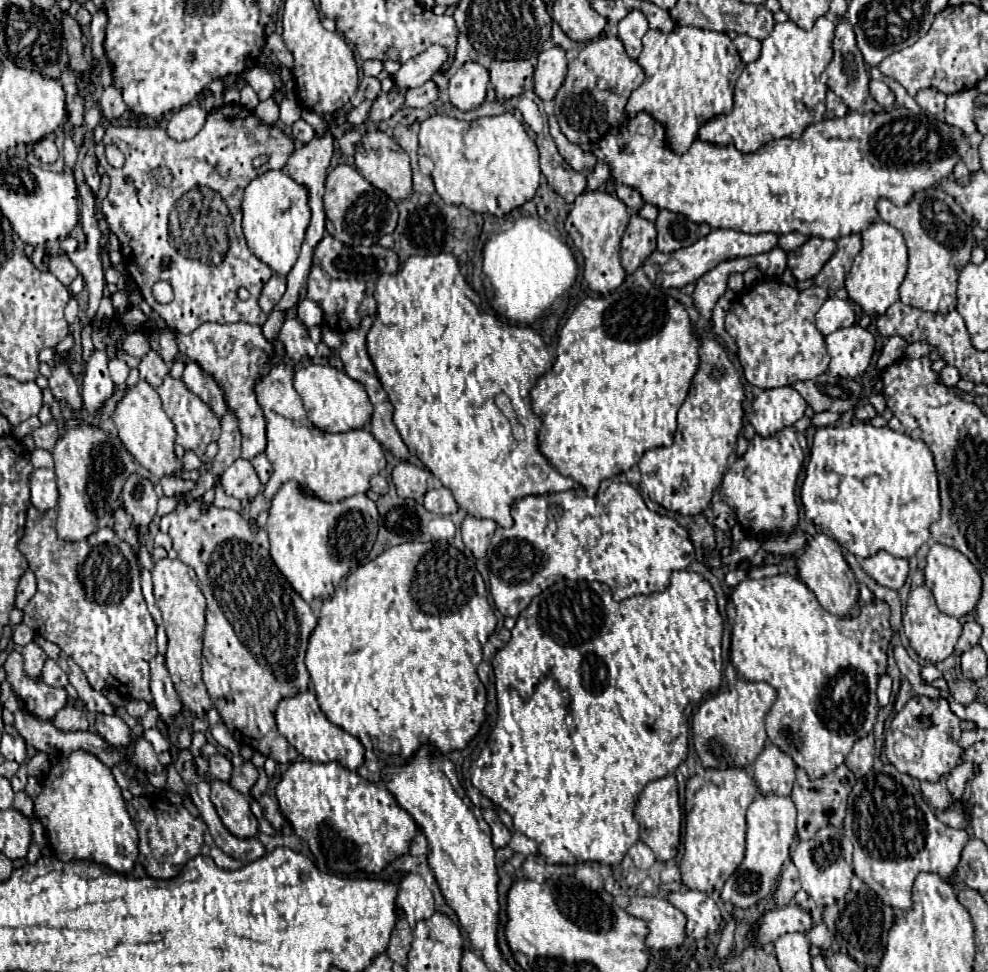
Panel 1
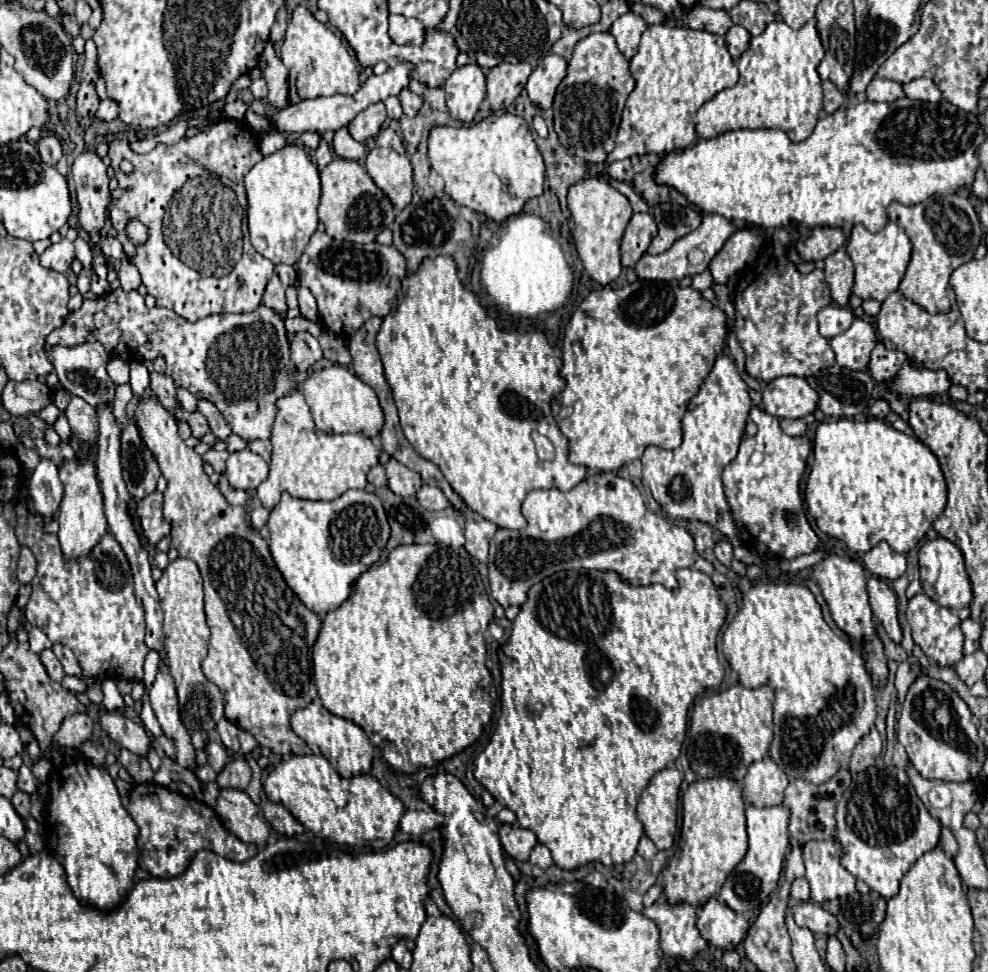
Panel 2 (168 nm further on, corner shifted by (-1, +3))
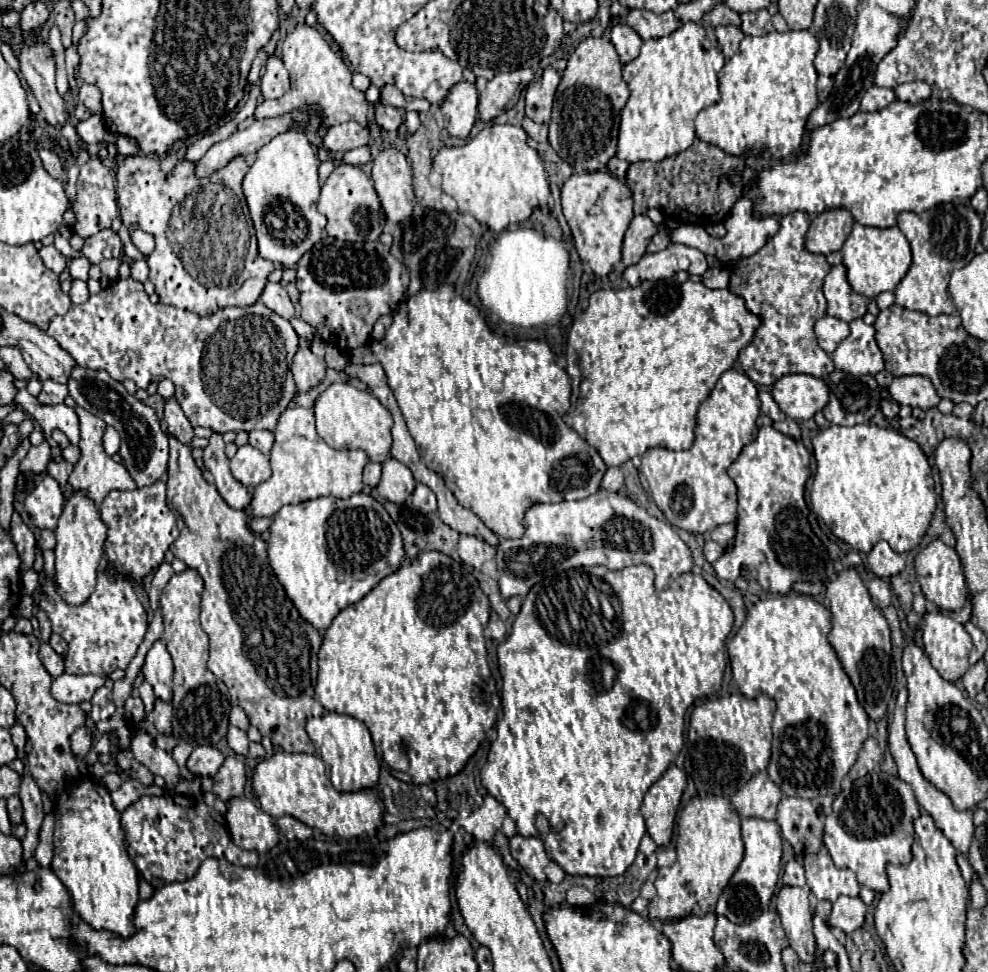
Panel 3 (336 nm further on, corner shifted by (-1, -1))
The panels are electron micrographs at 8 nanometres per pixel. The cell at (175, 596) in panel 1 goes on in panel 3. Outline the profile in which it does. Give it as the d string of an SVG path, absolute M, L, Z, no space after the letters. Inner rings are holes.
M184 569L172 575L168 585L160 593L160 607L164 617L164 635L168 653L174 661L174 699L172 699L172 727L186 743L194 745L218 745L226 735L230 699L224 683L220 683L206 667L208 661L208 635L200 627L200 593L202 577L196 569Z

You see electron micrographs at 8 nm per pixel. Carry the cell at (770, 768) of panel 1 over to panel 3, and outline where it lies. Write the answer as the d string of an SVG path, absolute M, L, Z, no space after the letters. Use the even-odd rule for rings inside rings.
M758 771L752 779L734 793L732 807L740 817L760 817L774 819L776 805L782 799L782 791L772 779L768 779L766 771Z

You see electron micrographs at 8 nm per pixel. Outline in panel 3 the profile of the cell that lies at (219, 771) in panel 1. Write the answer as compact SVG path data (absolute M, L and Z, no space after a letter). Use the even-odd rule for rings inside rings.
M200 745L200 747L194 747L194 751L192 751L186 767L192 773L198 773L202 777L206 777L206 775L214 777L216 771L222 767L222 763L224 763L224 755L216 747L212 747L212 745Z

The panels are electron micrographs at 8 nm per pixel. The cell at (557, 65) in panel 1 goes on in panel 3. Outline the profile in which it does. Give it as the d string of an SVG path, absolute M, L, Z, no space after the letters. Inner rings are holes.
M546 67L542 77L532 81L526 91L526 115L536 123L550 123L550 111L560 75L554 67Z

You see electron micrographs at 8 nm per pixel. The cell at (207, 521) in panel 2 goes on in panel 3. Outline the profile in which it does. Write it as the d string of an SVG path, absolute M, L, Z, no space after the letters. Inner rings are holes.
M168 433L168 441L170 441L170 465L168 465L168 483L166 483L166 491L168 491L168 507L172 509L172 512L177 517L177 527L179 529L178 541L172 543L170 551L182 559L188 567L196 569L200 573L200 577L204 579L204 591L202 591L202 603L200 603L200 623L202 623L202 629L208 633L210 637L210 659L208 659L208 669L224 681L224 685L228 687L228 693L230 693L230 701L232 705L238 705L246 711L248 719L250 719L250 725L256 727L260 731L262 737L270 737L272 739L272 745L276 749L282 749L284 753L314 753L314 745L310 741L310 737L306 735L304 731L304 723L306 719L312 715L312 703L314 703L314 687L312 687L312 681L310 681L310 649L318 649L320 643L322 643L322 635L318 629L314 629L308 621L304 623L302 617L298 615L294 603L288 599L286 591L282 589L280 581L276 579L270 563L268 563L268 557L264 551L260 551L260 559L256 557L256 551L254 551L254 543L256 543L256 535L250 531L248 527L248 517L244 511L236 511L232 507L228 507L228 503L220 497L220 493L216 491L214 485L210 485L204 477L202 477L202 471L198 469L194 457L192 457L192 447L190 445L184 445L180 443L174 435Z

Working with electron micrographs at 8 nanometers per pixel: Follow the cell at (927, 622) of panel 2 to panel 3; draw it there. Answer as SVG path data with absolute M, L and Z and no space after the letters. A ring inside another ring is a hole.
M926 611L922 615L922 643L932 667L946 681L956 681L968 671L972 639L964 625L952 617L942 611Z

